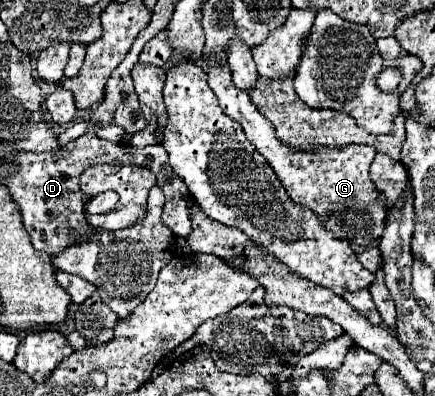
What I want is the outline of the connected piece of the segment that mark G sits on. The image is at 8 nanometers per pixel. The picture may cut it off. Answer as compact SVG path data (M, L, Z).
M211 65L207 75L209 87L217 95L225 115L241 125L247 139L269 161L295 203L313 209L319 215L321 223L325 223L325 227L339 239L351 241L353 249L369 247L381 239L385 229L385 207L383 197L375 193L375 187L369 179L369 165L377 153L373 147L347 145L343 149L319 149L315 153L295 151L293 147L279 143L271 123L263 115L259 115L257 107L249 99L249 93L233 87L231 71L227 71L227 65Z

